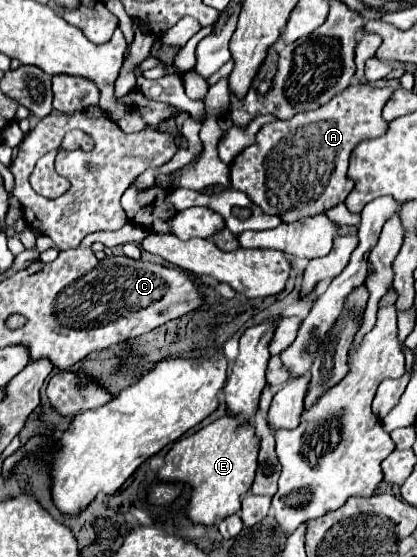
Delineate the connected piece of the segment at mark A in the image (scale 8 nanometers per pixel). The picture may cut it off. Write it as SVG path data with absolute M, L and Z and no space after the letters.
M356 83L316 111L298 113L288 121L262 125L256 141L230 163L232 189L244 191L264 213L274 213L282 217L284 223L326 213L336 207L354 189L354 183L346 175L354 147L362 141L382 137L388 131L382 119L382 109L390 93L390 87L378 89Z

